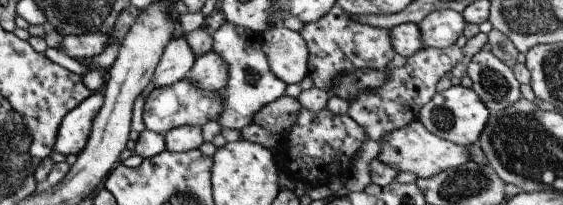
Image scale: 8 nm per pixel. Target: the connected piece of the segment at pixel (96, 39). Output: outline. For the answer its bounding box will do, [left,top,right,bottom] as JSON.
[58,33,107,60]

